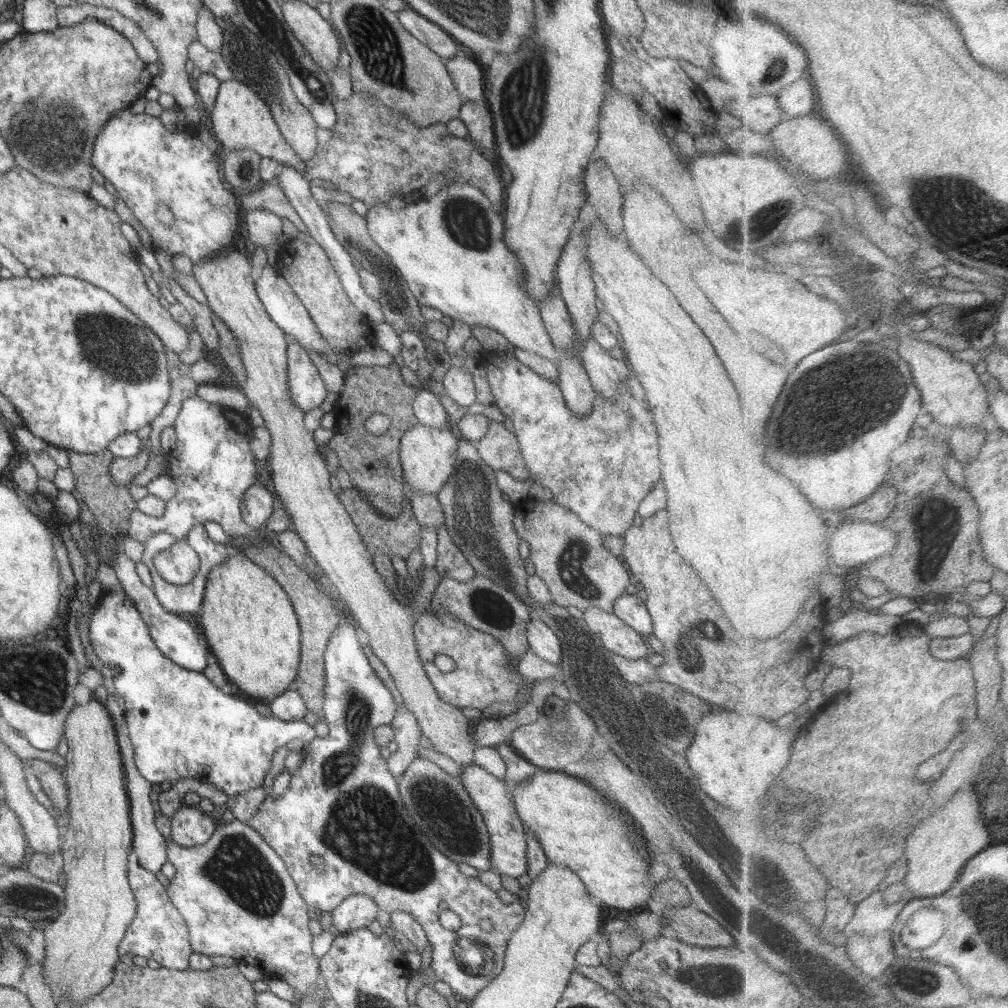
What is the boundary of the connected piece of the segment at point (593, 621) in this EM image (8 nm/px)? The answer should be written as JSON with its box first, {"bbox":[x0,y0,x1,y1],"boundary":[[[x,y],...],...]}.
{"bbox":[583,607,652,660],"boundary":[[[590,607],[583,611],[587,628],[595,633],[601,644],[610,653],[628,660],[640,660],[649,656],[652,649],[648,639],[639,635],[632,627],[620,620],[614,613]]]}

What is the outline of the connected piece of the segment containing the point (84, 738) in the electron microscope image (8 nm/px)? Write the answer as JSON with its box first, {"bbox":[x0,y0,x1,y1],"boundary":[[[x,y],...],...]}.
{"bbox":[42,697,137,1004],"boundary":[[[96,697],[87,703],[76,704],[65,719],[63,735],[68,744],[66,768],[62,771],[69,791],[70,814],[65,847],[62,850],[67,884],[63,887],[64,911],[43,930],[46,957],[42,962],[42,975],[56,1000],[82,1004],[82,1000],[88,1000],[111,984],[115,967],[120,962],[118,945],[137,916],[137,901],[127,874],[128,850],[133,848],[133,827],[125,786],[122,746],[106,706]]]}

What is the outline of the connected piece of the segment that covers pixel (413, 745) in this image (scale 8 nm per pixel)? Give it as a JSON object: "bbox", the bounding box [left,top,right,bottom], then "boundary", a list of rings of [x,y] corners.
{"bbox":[386,704,421,777],"boundary":[[[404,704],[396,706],[396,716],[387,728],[394,735],[398,749],[386,759],[386,762],[388,770],[395,777],[399,777],[406,770],[406,763],[419,756],[421,731],[416,718]]]}

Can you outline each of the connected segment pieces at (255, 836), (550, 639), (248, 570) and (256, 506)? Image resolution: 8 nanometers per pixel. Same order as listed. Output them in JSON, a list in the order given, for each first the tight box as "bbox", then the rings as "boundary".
[{"bbox":[166,818,323,996],"boundary":[[[235,818],[228,824],[222,824],[205,844],[184,848],[169,841],[166,852],[167,860],[177,871],[166,891],[186,921],[193,952],[204,956],[230,956],[247,965],[254,963],[263,967],[265,978],[284,980],[304,996],[316,991],[323,980],[319,958],[312,952],[313,936],[308,929],[311,909],[298,893],[282,858],[254,828]]]},{"bbox":[526,618,562,665],"boundary":[[[530,618],[526,624],[526,638],[529,649],[550,664],[559,665],[562,648],[558,635],[541,620]]]},{"bbox":[200,550,301,702],"boundary":[[[240,550],[235,556],[230,556],[224,563],[215,566],[208,573],[202,614],[200,614],[200,632],[206,640],[205,644],[218,658],[226,676],[236,684],[240,692],[248,696],[262,696],[264,702],[269,702],[284,693],[290,683],[296,680],[301,658],[301,630],[292,608],[288,593],[282,589],[278,581],[258,564],[252,562]]]},{"bbox":[242,484,274,529],"boundary":[[[254,484],[244,494],[242,519],[257,529],[266,524],[274,510],[274,496],[262,484]]]}]

